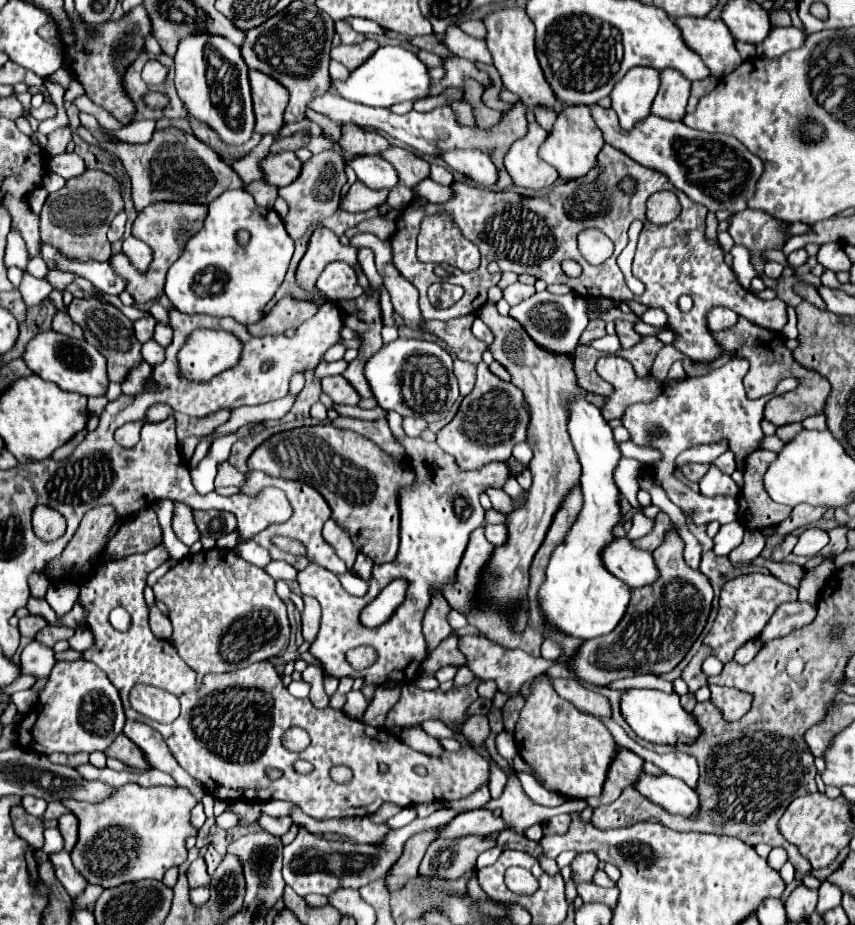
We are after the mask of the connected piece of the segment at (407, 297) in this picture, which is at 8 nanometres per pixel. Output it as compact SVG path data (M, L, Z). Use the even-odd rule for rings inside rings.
M358 234L358 236L350 238L350 244L352 246L366 246L374 252L378 274L384 280L384 288L390 292L394 310L404 318L408 328L420 330L418 322L422 320L422 316L420 316L420 308L418 308L418 298L414 298L416 288L404 276L400 276L398 270L394 268L390 242L380 240L374 234Z

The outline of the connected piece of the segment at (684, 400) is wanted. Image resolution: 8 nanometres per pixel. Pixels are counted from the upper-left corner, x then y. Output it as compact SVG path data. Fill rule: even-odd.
M732 358L724 366L710 370L704 376L694 376L694 378L684 378L682 382L676 382L674 386L664 386L662 392L652 400L652 402L640 402L632 404L626 408L622 416L622 426L630 432L630 440L636 446L646 446L654 448L662 454L660 462L648 464L646 470L654 484L664 488L666 496L680 506L684 512L690 514L692 522L696 526L718 520L718 522L734 522L738 518L738 498L736 496L712 496L706 498L700 492L694 492L688 484L678 480L674 476L676 472L676 456L696 444L702 442L718 442L722 438L730 440L732 452L738 456L748 456L752 454L760 440L764 438L760 420L764 412L766 400L780 394L786 394L798 386L798 380L794 378L784 378L778 382L776 390L764 398L750 400L744 392L744 376L748 372L750 364L746 358Z

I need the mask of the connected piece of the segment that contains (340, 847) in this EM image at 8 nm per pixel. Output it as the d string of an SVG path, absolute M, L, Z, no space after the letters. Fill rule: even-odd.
M440 810L428 818L414 820L400 830L390 830L384 844L380 844L380 846L366 846L366 844L340 842L340 840L324 840L322 836L316 836L316 834L308 832L306 828L300 828L296 838L288 846L284 846L284 868L282 868L284 882L288 886L292 886L300 896L306 896L312 892L322 894L322 896L330 896L338 888L362 888L362 886L378 880L380 876L384 876L396 864L396 860L400 858L400 852L404 848L404 840L408 840L408 836L422 832L424 828L434 828L434 826L440 826L444 822L450 822L458 814L462 814L462 812L458 812L458 810L444 810L442 812Z

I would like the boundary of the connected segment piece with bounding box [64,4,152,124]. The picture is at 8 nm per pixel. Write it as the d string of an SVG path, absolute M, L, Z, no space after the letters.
M144 4L134 6L120 20L108 20L92 26L72 22L72 32L76 40L72 46L68 46L68 52L64 52L66 66L72 70L76 80L84 86L86 96L94 104L102 106L118 122L132 124L136 106L124 90L124 74L134 64L134 60L144 52L144 40L152 34L152 20L148 18Z

